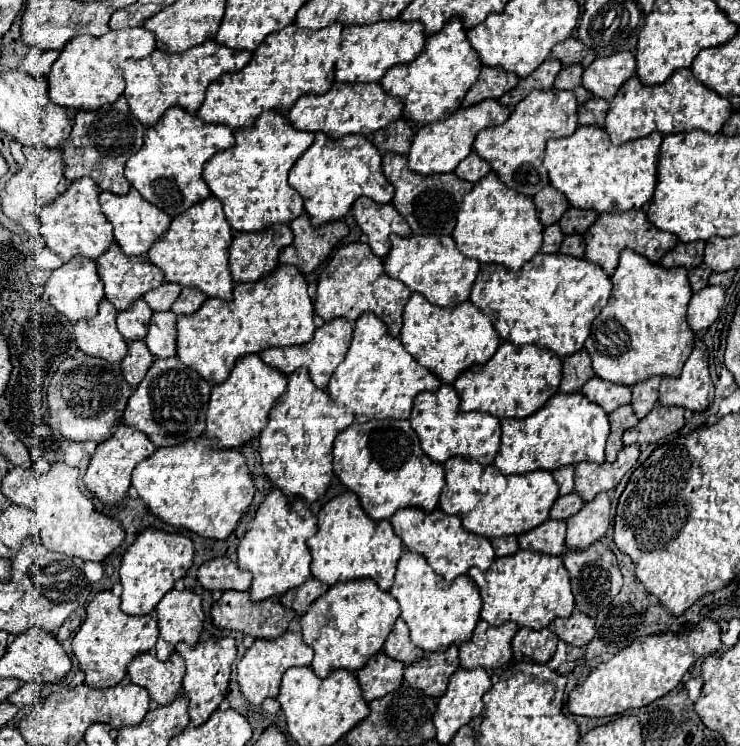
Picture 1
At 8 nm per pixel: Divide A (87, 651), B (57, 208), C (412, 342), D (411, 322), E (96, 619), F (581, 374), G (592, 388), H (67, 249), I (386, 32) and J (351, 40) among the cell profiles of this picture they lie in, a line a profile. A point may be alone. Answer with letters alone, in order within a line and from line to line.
A E
B H
C D
F
G
I J

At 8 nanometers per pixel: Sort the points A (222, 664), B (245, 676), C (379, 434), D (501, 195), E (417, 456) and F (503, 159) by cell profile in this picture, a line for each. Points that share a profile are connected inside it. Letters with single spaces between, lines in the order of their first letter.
A
B
C E
D
F

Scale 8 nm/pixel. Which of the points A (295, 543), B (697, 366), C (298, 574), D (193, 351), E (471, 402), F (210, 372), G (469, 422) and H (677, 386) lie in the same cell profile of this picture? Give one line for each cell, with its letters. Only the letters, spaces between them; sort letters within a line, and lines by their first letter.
A C
B H
D F
E
G

